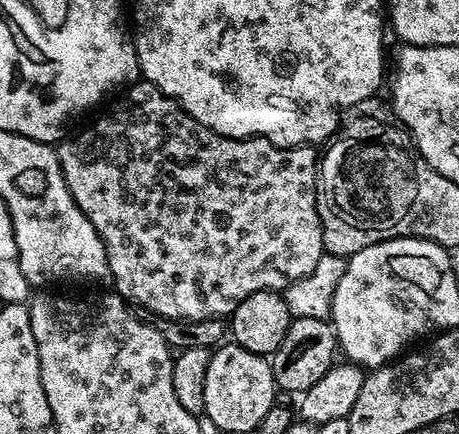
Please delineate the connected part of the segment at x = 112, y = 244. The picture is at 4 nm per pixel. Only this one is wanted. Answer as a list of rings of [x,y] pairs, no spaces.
[[[145,79],[133,82],[123,93],[126,94],[103,117],[96,118],[87,129],[80,130],[75,137],[63,136],[56,145],[64,183],[72,199],[80,207],[80,211],[88,215],[88,219],[94,224],[104,243],[110,277],[115,285],[113,288],[119,297],[125,299],[131,306],[143,305],[154,317],[171,317],[177,321],[199,321],[209,317],[226,319],[241,301],[248,299],[248,295],[256,295],[256,291],[269,289],[285,291],[290,285],[304,279],[313,271],[324,254],[322,224],[316,203],[320,157],[315,146],[283,147],[273,145],[263,137],[225,137],[204,127],[196,119],[189,117],[184,110],[175,107],[174,100],[161,93],[156,86]]]

